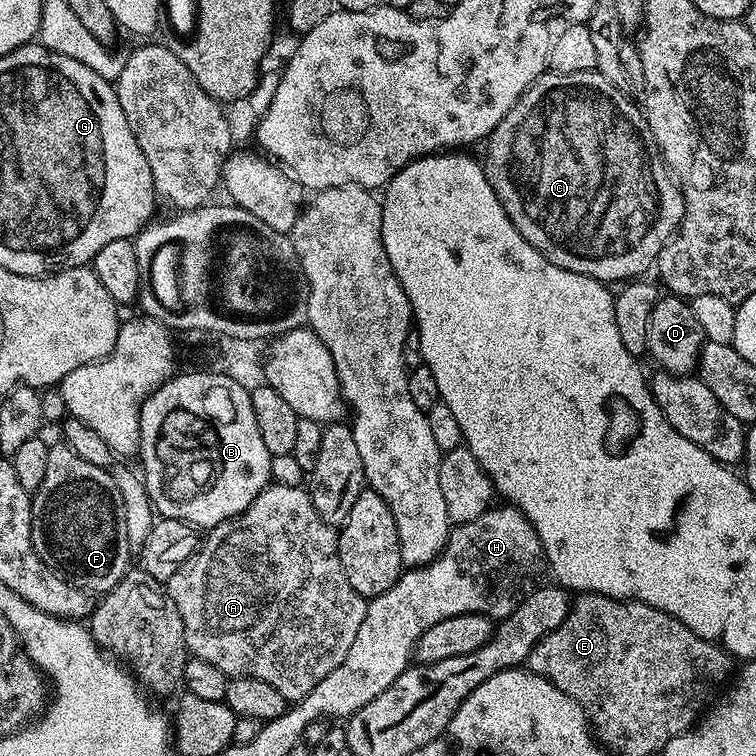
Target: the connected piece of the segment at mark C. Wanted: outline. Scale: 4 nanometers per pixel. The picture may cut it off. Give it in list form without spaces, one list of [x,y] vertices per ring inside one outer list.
[[[548,70],[543,76],[539,76],[533,84],[518,98],[516,105],[508,111],[506,118],[498,122],[498,126],[487,137],[488,153],[482,156],[484,173],[494,190],[498,194],[498,202],[506,210],[510,222],[554,266],[570,270],[574,274],[586,274],[595,280],[613,282],[628,282],[633,278],[640,278],[645,275],[647,268],[651,269],[660,257],[660,251],[665,248],[668,241],[676,235],[680,224],[684,220],[684,194],[680,185],[676,183],[673,175],[664,163],[664,156],[656,145],[654,134],[646,122],[641,105],[624,97],[625,93],[614,87],[609,80],[602,78],[598,71],[579,72],[578,74],[558,74]]]

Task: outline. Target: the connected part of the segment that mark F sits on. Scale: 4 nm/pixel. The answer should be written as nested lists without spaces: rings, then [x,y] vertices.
[[[67,442],[59,443],[53,443],[49,447],[48,457],[46,458],[46,474],[42,478],[42,486],[38,486],[38,490],[31,493],[34,550],[38,550],[38,558],[42,558],[42,562],[46,562],[46,566],[50,566],[50,570],[57,572],[63,580],[68,580],[74,586],[83,588],[89,594],[103,594],[109,592],[130,570],[130,563],[128,564],[130,549],[126,538],[126,510],[122,510],[122,494],[118,494],[118,486],[114,486],[114,478],[108,473],[107,468],[90,466],[90,462],[86,462],[86,458],[78,458],[76,451]]]

